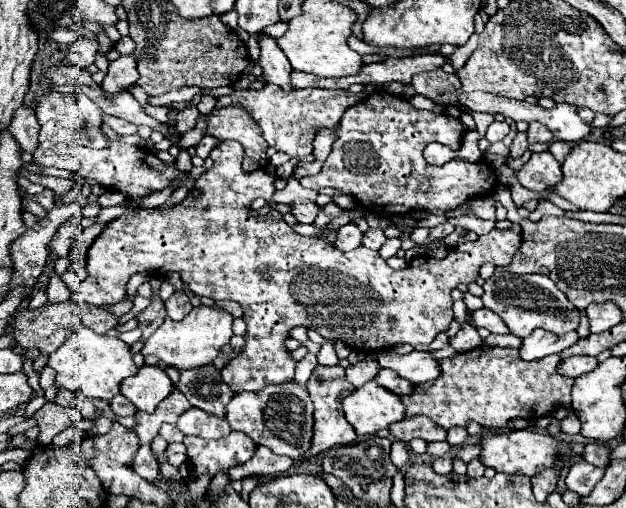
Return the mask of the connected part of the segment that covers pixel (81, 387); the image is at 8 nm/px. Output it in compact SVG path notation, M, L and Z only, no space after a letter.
M81 329L73 333L63 347L49 355L49 367L57 371L55 387L65 387L75 395L81 393L85 397L95 399L111 399L119 393L119 385L123 379L135 375L139 369L131 359L131 349L117 337L97 335L91 329Z

